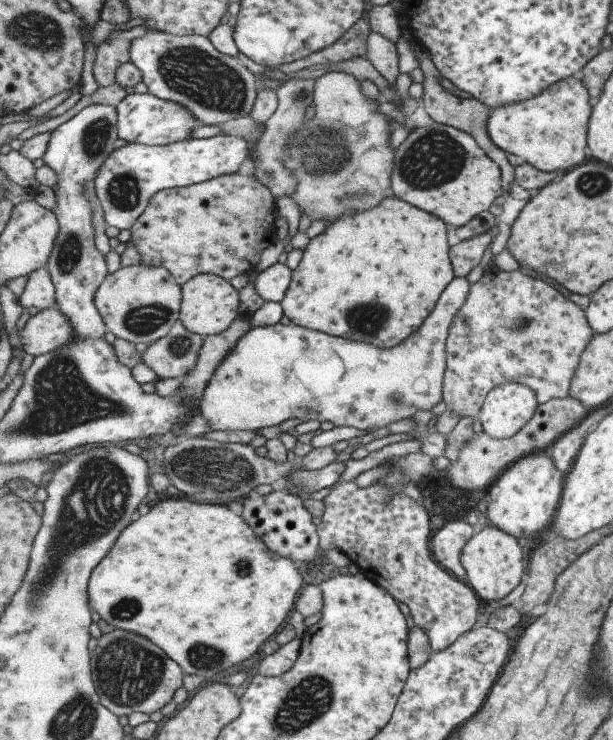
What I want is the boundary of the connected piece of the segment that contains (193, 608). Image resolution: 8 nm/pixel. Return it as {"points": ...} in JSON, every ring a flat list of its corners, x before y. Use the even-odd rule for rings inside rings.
{"points":[[161,498,161,502,157,506,153,506,153,510,143,516,137,518,119,538,119,542,115,544,115,548,111,550,111,554,103,560,103,564,99,564,99,568,95,568,95,574,91,578,91,608,109,624,141,634,145,638,149,638,151,642,159,644,159,648,163,648,177,664,183,664,185,674,197,674,203,680,211,682,211,678,215,674,221,672,233,672,233,666,241,666,245,664,245,660,253,658,253,654,257,654,257,650,269,640,273,638,273,634,279,634,281,626,285,626,283,622,289,618,289,614,293,614,293,610,297,608,295,602,299,596,299,590,303,588,303,576,299,574,299,566,293,560,287,560,283,556,279,556,277,552,271,552,267,548,267,544,255,534,255,530,247,524,247,520,235,512,231,512,227,508,227,504,201,504,201,502,193,502,189,498]]}

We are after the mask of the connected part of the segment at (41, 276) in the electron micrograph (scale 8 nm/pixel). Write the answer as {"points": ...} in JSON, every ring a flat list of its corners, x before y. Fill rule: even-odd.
{"points":[[47,266,27,276,27,286,19,304,23,308,37,306,39,310,53,310,57,306,57,288,51,270]]}

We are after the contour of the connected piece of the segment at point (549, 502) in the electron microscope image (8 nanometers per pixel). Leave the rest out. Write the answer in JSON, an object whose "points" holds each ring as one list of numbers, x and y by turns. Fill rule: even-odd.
{"points":[[543,450,529,456,519,458,513,462,487,490,487,518,491,526,497,526,499,530,513,534,517,540,521,536,531,536,545,526,551,524,553,514,557,510,557,504,561,502,563,492,563,474,555,466,553,458]]}

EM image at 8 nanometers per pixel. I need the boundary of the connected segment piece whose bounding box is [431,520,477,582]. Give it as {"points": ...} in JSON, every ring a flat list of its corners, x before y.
{"points":[[455,520,455,522,447,522,431,536,433,558,439,560,439,564,443,564,443,568,447,568,461,582,467,582,465,568,461,566,461,550,475,532,477,526,471,528,467,522]]}

